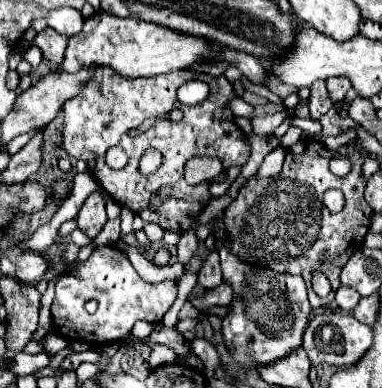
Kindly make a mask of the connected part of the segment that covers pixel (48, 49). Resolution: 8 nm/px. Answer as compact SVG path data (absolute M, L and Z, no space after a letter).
M46 29L46 31L42 31L42 33L38 33L36 37L34 37L34 41L26 41L25 39L20 42L20 50L22 54L30 46L40 47L42 49L42 53L44 53L44 57L46 59L50 59L52 63L56 63L56 65L60 65L62 61L64 61L64 49L66 49L66 45L68 45L68 37L64 37L64 35L60 35L60 33L56 33L54 29Z

